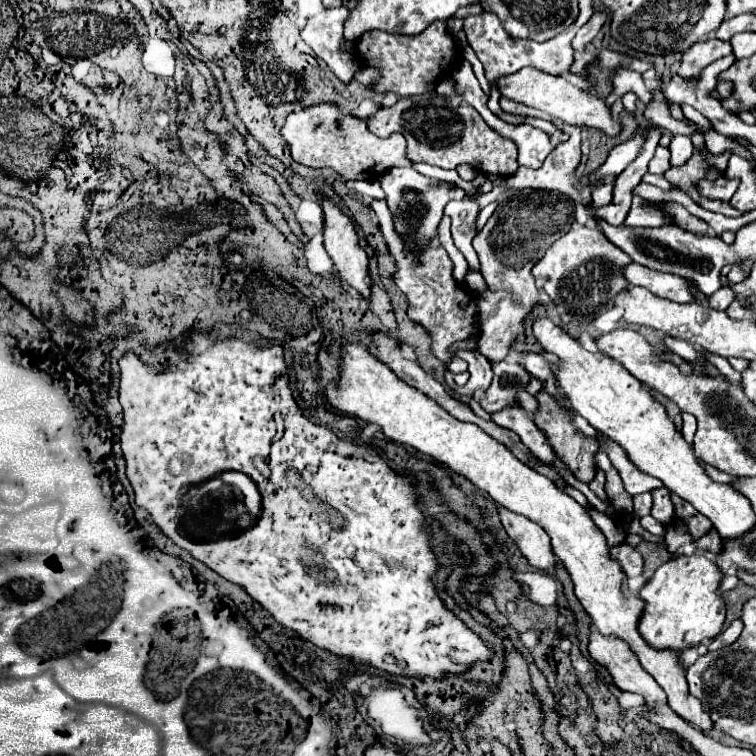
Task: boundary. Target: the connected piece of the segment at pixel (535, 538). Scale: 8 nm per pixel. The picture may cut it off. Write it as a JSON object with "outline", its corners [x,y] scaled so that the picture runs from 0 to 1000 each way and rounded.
{"outline":[[[663,669],[657,672],[657,677],[668,701],[681,714],[681,720],[687,722],[692,735],[700,741],[700,746],[716,754],[729,754],[734,749],[734,733],[729,728],[729,720],[726,720],[729,714],[721,706],[721,701],[708,690],[700,690],[689,680],[679,680],[676,675],[663,675]]]}

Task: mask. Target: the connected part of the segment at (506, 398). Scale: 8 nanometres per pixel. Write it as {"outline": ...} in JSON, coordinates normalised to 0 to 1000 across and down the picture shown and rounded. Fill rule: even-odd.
{"outline":[[[663,479],[652,484],[652,492],[652,508],[644,516],[644,526],[636,529],[636,537],[644,545],[660,545],[671,537],[689,540],[684,532],[684,521],[697,516],[705,497],[692,484],[679,479]]]}

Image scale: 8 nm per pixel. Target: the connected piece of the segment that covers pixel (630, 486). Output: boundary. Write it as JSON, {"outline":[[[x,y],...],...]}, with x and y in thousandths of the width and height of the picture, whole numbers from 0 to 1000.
{"outline":[[[796,575],[790,577],[790,585],[792,585],[794,597],[806,601],[811,616],[816,619],[819,630],[824,632],[827,648],[829,648],[835,656],[843,656],[843,653],[851,653],[851,651],[861,651],[861,648],[877,643],[874,635],[853,627],[851,622],[843,622],[843,619],[832,611],[832,606],[827,608],[827,595],[813,593],[813,585],[803,582],[803,579]]]}

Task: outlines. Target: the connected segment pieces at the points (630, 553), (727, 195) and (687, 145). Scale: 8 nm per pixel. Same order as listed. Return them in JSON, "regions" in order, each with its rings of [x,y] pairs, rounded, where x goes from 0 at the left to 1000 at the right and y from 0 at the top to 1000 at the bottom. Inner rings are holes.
{"regions":[[[[813,722],[808,728],[808,735],[821,735],[821,749],[824,749],[824,757],[832,759],[832,765],[840,765],[840,762],[848,762],[851,759],[851,735],[843,725],[837,722]]],[[[951,235],[951,238],[943,238],[943,241],[930,241],[927,254],[938,262],[951,262],[951,265],[964,267],[970,262],[972,251],[975,251],[975,243],[978,243],[978,238]]],[[[890,180],[885,198],[888,198],[888,220],[903,220],[917,204],[917,188],[914,183],[906,180]]]]}

